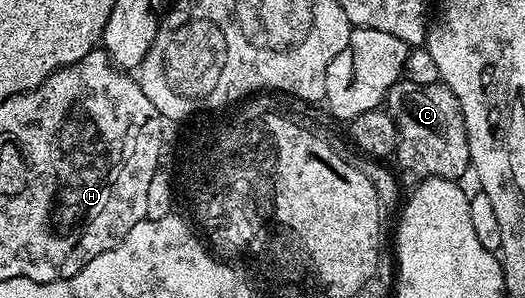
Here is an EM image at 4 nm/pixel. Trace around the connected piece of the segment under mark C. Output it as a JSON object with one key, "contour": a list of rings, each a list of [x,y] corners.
{"contour":[[[401,78],[387,92],[385,111],[393,118],[397,126],[399,144],[394,150],[394,159],[399,159],[399,164],[407,172],[412,172],[415,178],[426,178],[429,176],[440,176],[446,180],[463,178],[459,176],[468,175],[471,168],[471,155],[469,154],[469,138],[465,130],[465,118],[461,114],[459,100],[449,90],[446,84],[418,84],[412,80]]]}

